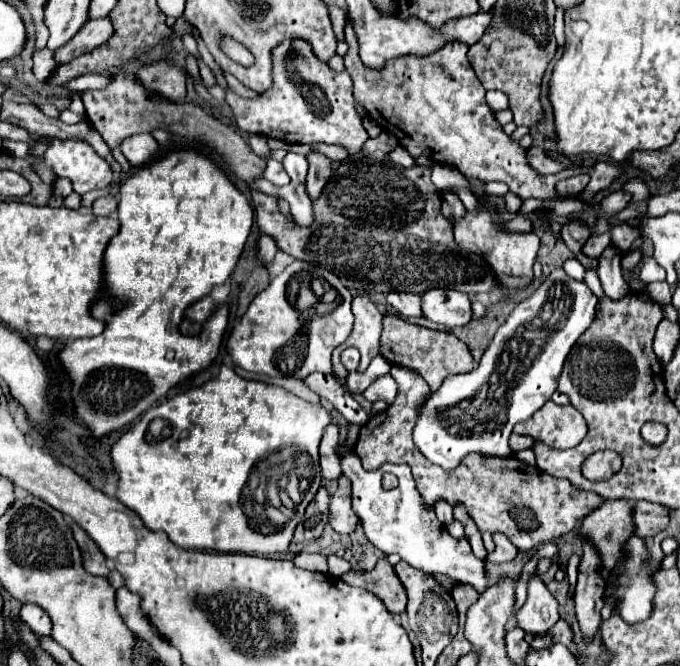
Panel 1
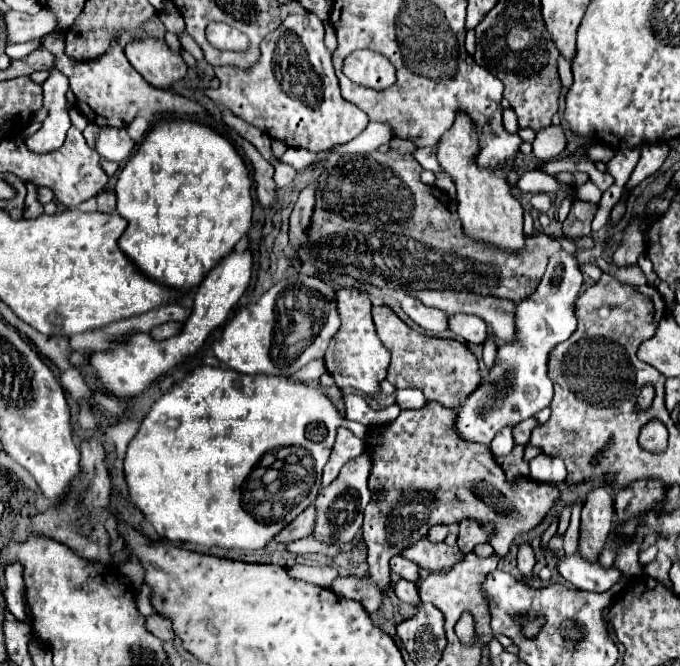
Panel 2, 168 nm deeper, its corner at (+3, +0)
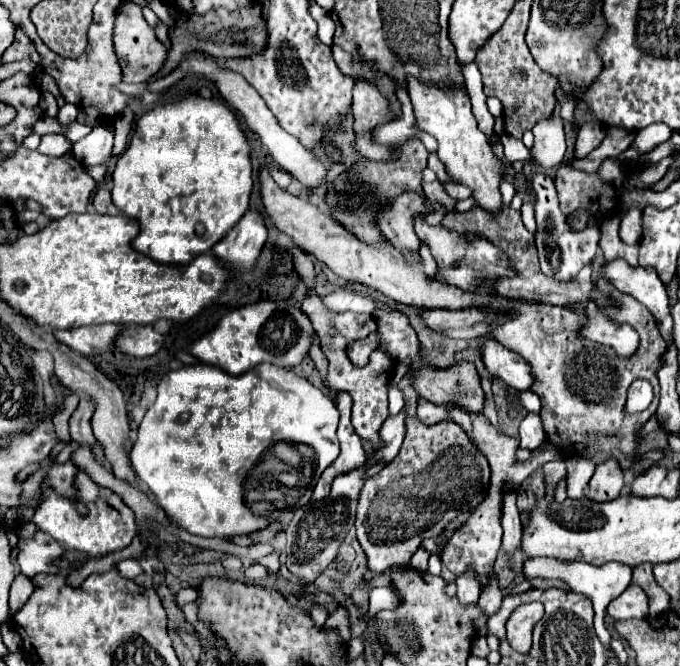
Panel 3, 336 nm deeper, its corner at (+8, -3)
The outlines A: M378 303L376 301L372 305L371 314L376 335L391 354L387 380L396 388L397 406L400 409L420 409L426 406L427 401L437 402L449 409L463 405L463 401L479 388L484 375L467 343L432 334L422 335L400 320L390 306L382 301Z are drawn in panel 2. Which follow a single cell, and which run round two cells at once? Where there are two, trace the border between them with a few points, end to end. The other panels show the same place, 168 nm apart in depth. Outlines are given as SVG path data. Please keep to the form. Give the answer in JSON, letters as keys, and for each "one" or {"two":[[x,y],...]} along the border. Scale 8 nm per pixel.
{"A":{"two":[[396,389],[416,388],[427,400]]}}

